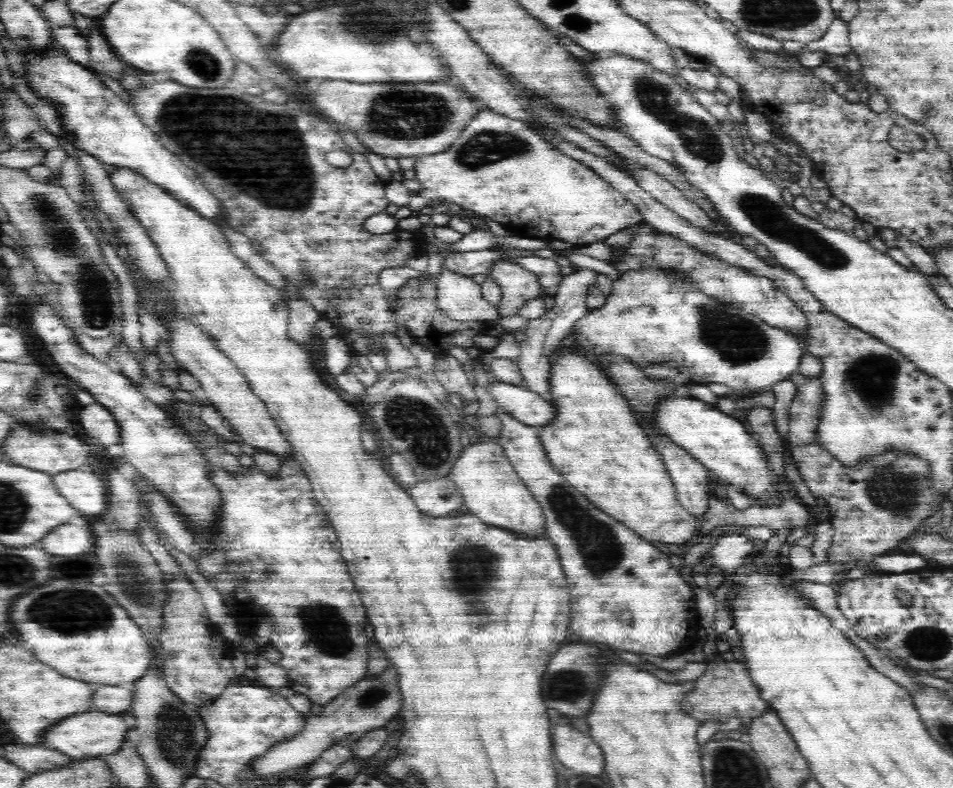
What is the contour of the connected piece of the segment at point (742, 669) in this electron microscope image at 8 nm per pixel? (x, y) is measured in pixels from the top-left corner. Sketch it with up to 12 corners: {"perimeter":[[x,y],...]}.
{"perimeter":[[715,654],[682,698],[706,721],[767,712],[744,661]]}

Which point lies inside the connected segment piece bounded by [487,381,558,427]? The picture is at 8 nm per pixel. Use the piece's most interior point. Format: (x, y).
(528, 407)

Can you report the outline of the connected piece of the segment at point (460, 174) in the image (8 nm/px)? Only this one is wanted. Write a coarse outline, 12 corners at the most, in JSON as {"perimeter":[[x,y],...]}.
{"perimeter":[[481,109],[422,188],[503,233],[600,243],[643,223],[588,164]]}

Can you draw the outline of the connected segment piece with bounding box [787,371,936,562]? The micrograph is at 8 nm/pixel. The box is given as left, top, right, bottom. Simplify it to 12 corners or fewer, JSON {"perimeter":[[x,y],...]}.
{"perimeter":[[797,371],[788,445],[834,512],[830,562],[896,550],[930,516],[927,462],[844,466],[815,439],[820,374]]}

